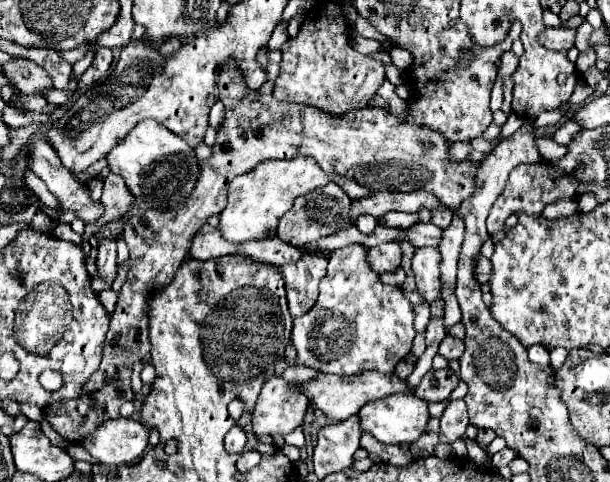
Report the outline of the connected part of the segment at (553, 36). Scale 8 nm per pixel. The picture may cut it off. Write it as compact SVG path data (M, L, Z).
M546 28L540 34L540 42L550 50L570 50L574 46L574 28Z

